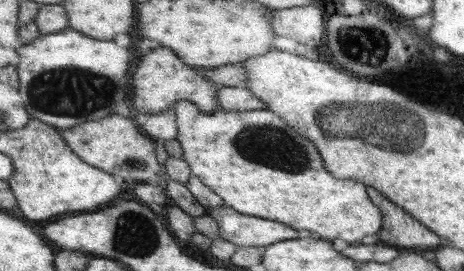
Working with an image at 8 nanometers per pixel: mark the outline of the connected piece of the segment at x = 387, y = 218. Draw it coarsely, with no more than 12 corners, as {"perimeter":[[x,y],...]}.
{"perimeter":[[372,186],[382,209],[379,243],[425,251],[441,246],[437,234],[407,216]]}

